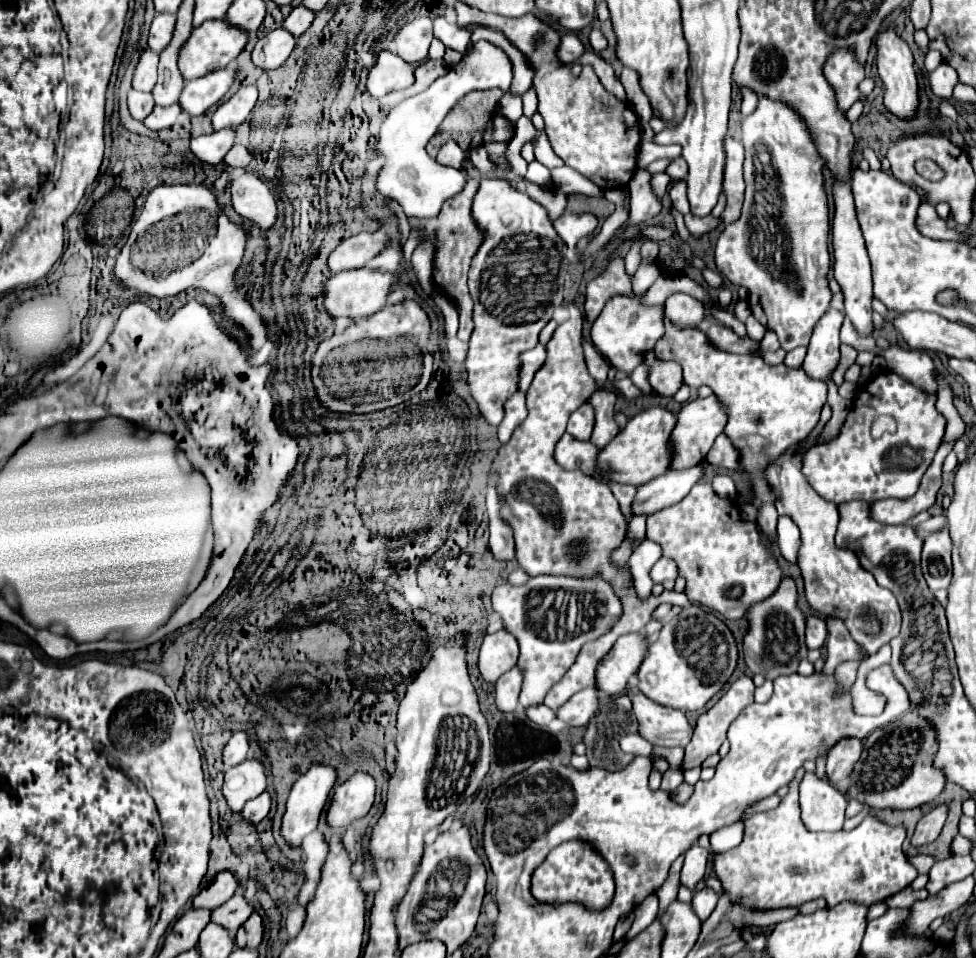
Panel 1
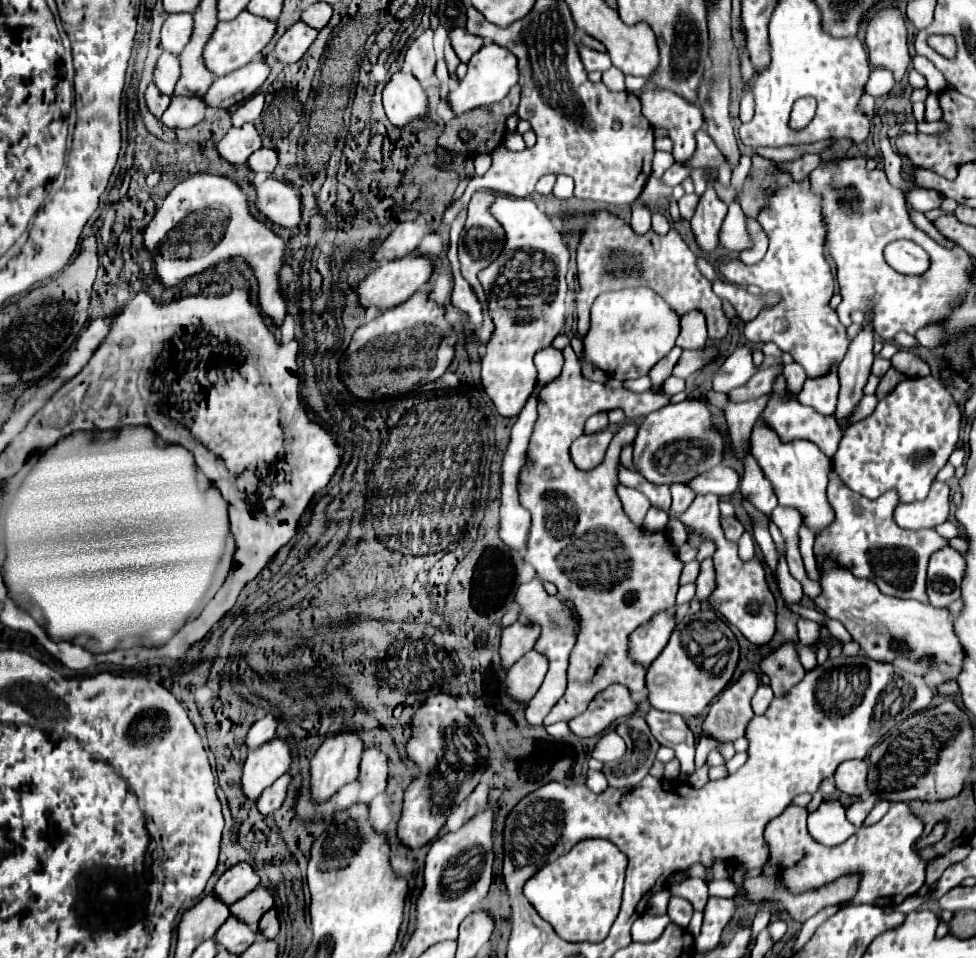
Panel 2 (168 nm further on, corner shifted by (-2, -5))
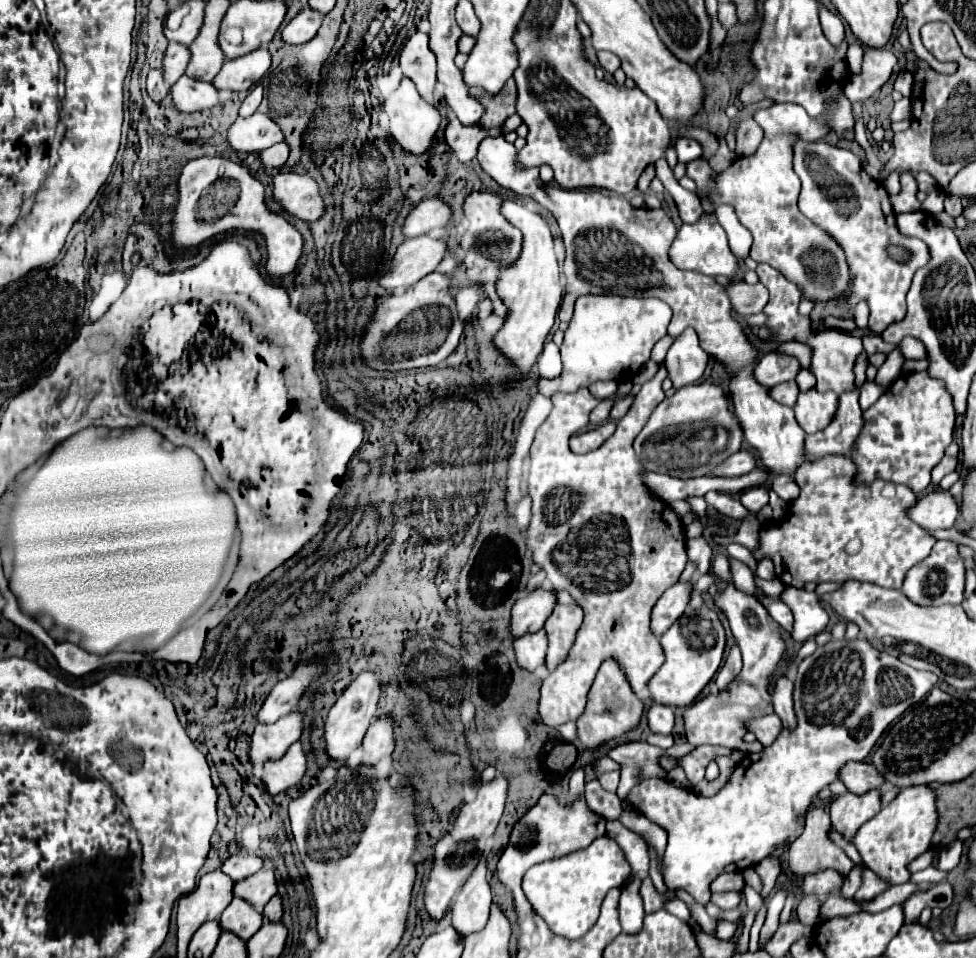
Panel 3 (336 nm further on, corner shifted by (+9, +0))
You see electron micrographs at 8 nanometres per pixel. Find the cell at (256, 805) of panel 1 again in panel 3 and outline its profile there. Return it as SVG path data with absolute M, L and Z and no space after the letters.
M297 740L279 760L267 760L263 784L269 794L279 794L301 782L307 770L307 756L303 750L303 742Z

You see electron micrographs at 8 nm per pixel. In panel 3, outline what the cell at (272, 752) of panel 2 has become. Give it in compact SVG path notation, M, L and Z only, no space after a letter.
M291 712L273 724L257 724L251 740L251 762L277 760L285 750L301 738L303 714Z

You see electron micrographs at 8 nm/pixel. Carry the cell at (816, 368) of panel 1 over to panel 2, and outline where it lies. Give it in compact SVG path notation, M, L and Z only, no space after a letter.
M836 369L832 373L818 377L818 379L806 379L804 389L798 393L798 401L802 405L812 405L822 415L832 415L836 409L838 399L838 375Z

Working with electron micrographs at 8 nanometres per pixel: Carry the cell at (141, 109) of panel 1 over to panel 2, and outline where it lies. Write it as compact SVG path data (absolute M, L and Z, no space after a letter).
M148 85L146 93L144 93L144 99L146 99L148 111L150 111L154 117L160 117L160 115L164 113L164 109L168 107L168 103L170 103L170 97L168 97L168 95L162 95L154 85Z

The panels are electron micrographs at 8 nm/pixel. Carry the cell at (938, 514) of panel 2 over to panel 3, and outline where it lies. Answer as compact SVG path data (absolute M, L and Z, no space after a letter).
M929 492L925 498L917 500L917 504L909 510L909 518L917 522L921 528L933 532L941 528L953 528L959 516L959 506L951 492Z

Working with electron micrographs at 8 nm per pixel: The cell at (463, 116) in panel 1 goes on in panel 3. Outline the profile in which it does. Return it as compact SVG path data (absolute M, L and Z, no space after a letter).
M515 80L507 82L499 94L489 94L483 88L471 88L471 94L479 98L487 110L481 118L483 128L499 128L511 114L515 114L515 100L517 100Z

